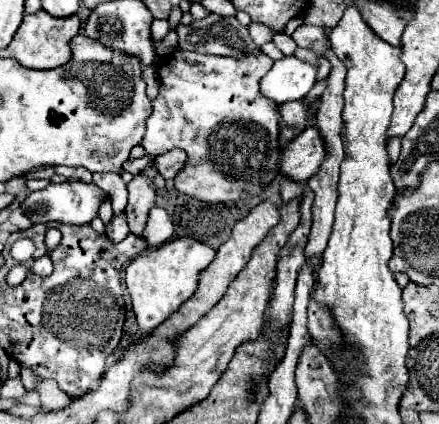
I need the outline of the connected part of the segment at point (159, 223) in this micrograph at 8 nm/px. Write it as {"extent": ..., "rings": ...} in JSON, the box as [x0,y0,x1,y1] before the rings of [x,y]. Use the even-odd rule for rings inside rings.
{"extent":[143,208,173,246],"rings":[[[153,208],[143,232],[143,238],[147,240],[149,246],[159,246],[163,242],[167,242],[173,236],[173,224],[171,218],[167,216],[167,212],[163,208]]]}

